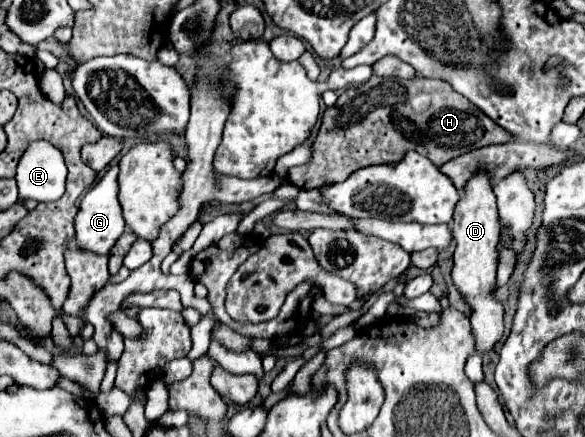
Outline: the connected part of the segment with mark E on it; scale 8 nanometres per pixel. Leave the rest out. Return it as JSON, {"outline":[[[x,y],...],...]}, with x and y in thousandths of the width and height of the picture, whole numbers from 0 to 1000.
{"outline":[[[79,320],[55,325],[31,371],[27,416],[34,453],[96,462],[109,444],[113,375],[99,339]]]}

